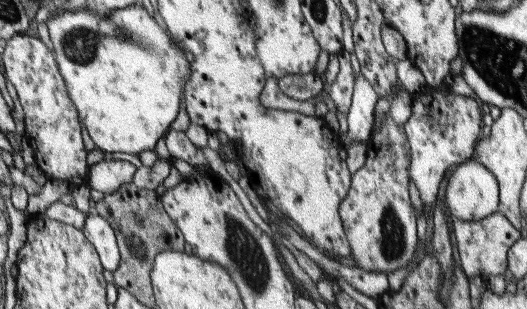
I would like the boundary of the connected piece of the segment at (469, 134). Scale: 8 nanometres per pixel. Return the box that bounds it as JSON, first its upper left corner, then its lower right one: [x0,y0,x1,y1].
[405,85,481,203]

